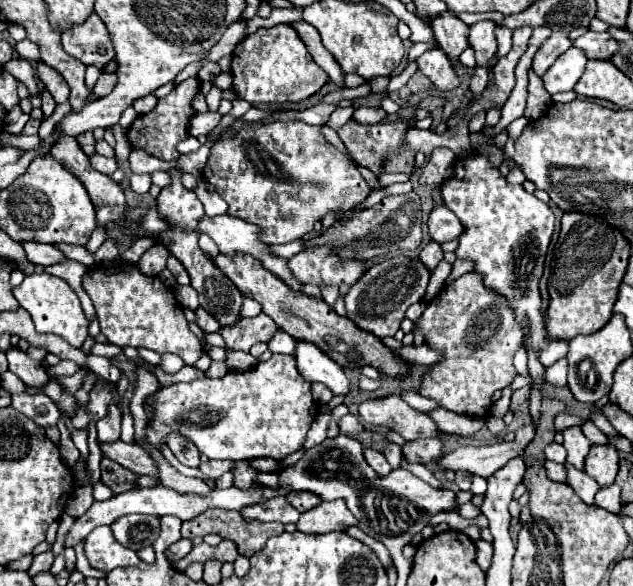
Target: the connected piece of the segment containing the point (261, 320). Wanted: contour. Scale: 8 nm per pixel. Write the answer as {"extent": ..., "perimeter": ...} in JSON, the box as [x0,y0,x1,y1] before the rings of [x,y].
{"extent":[220,313,276,353],"perimeter":[[[260,313],[252,319],[240,319],[240,323],[234,323],[230,327],[220,327],[220,335],[230,349],[248,353],[254,343],[268,341],[276,329],[276,323],[266,313]]]}

